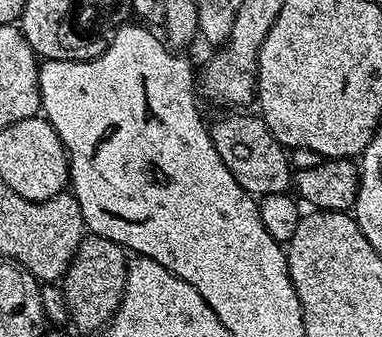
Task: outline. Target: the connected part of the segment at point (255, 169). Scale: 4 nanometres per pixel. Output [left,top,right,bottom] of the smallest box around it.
[210,111,294,197]

